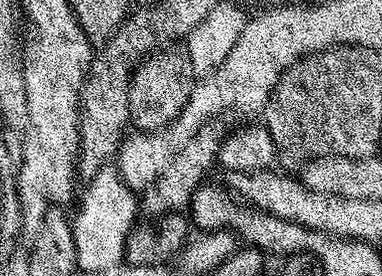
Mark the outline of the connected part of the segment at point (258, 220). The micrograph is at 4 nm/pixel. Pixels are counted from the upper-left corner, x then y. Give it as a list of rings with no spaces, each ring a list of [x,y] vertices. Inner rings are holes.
[[[201,187],[196,190],[196,195],[190,206],[190,217],[194,222],[195,228],[200,231],[236,231],[239,236],[244,237],[245,242],[251,243],[261,251],[268,249],[288,249],[292,251],[312,251],[318,241],[317,234],[311,229],[303,229],[300,225],[292,225],[288,221],[283,221],[277,217],[272,217],[269,213],[259,211],[248,211],[248,214],[240,221],[241,206],[234,200],[231,192],[220,189],[208,189]],[[240,208],[240,209],[239,209]],[[240,225],[240,229],[238,228]],[[244,236],[244,237],[243,237]]]

